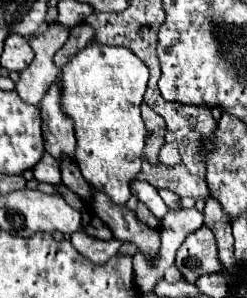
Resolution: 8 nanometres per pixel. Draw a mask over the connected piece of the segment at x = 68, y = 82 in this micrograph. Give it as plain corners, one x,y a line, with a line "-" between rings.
89,42
69,64
61,68
61,108
75,124
77,166
85,180
105,192
115,204
125,204
131,196
129,182
141,170
141,154
147,130
141,118
141,100
147,88
147,66
123,46

